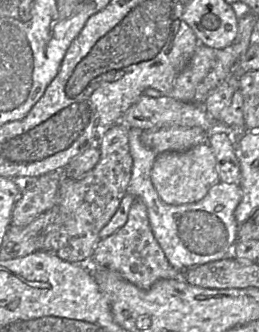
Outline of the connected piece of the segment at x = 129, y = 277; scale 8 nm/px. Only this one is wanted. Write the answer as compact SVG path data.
M135 199L131 205L125 225L109 237L100 239L88 265L115 271L125 280L143 290L149 289L158 280L175 279L181 276L181 272L170 265L155 239L150 227L147 207L139 199Z

